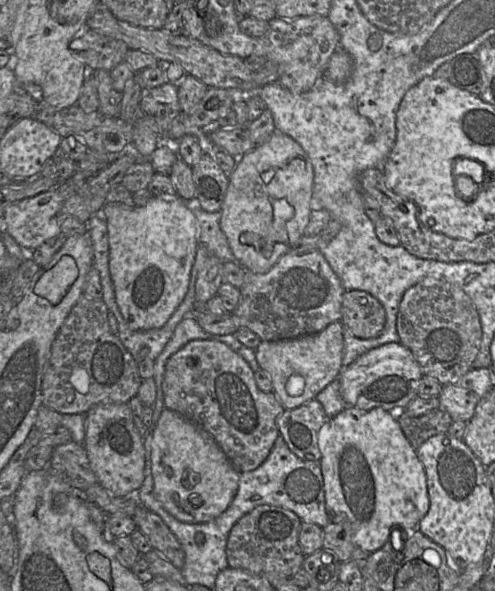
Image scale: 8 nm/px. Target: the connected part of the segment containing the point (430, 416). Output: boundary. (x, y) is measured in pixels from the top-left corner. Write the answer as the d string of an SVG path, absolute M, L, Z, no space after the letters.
M434 409L420 417L411 417L402 412L397 422L407 440L417 450L430 437L446 434L453 419L445 410Z

